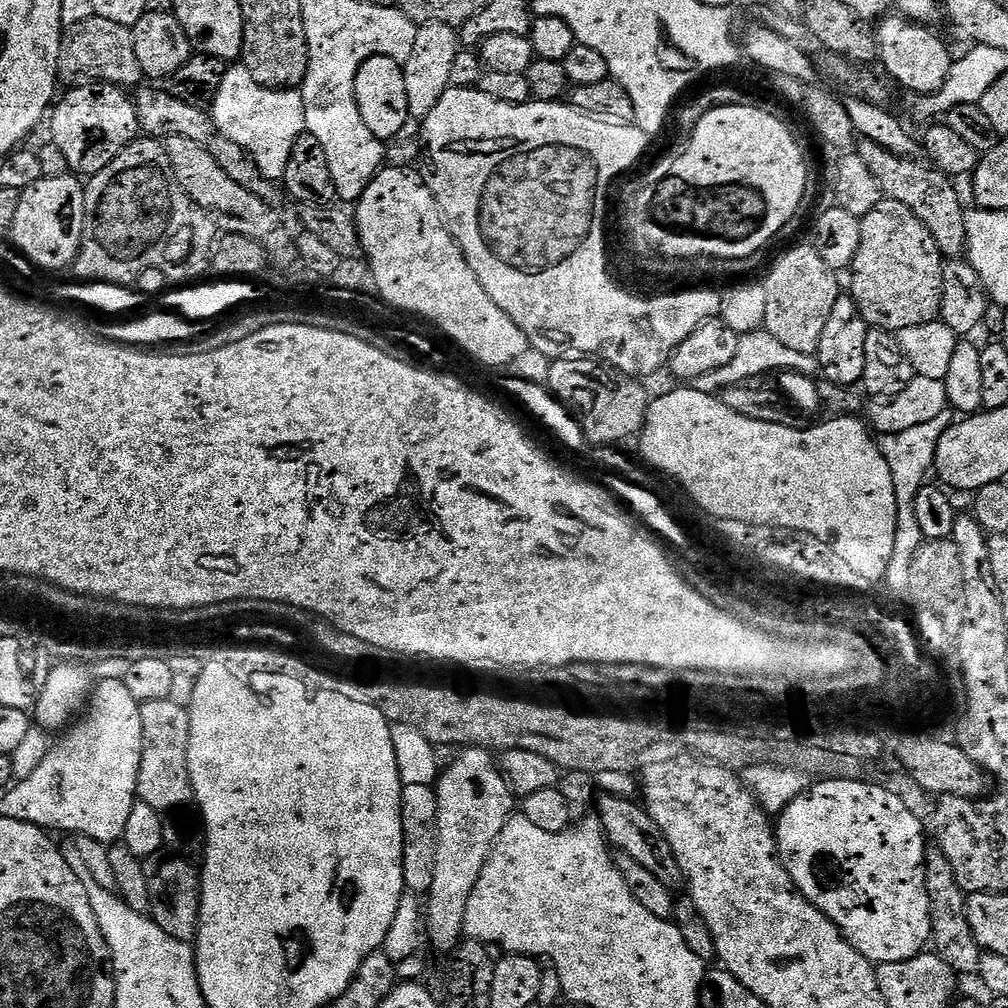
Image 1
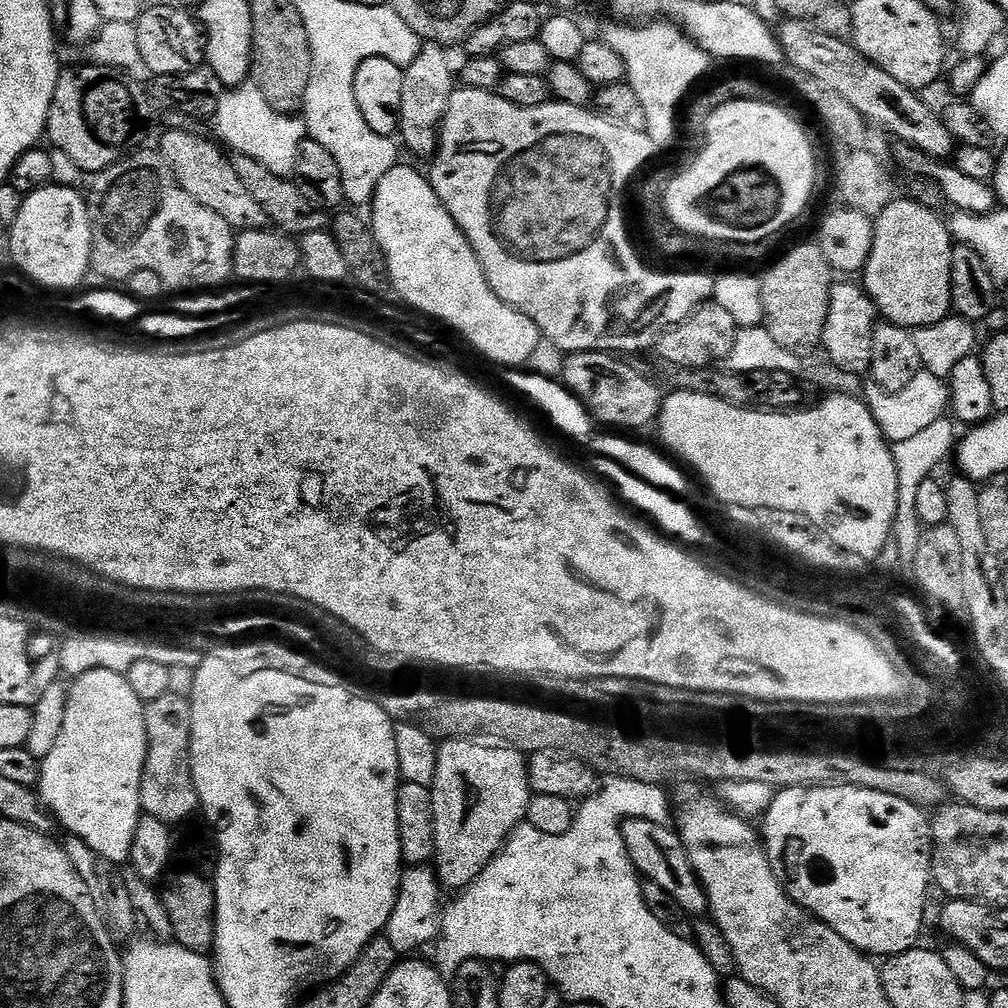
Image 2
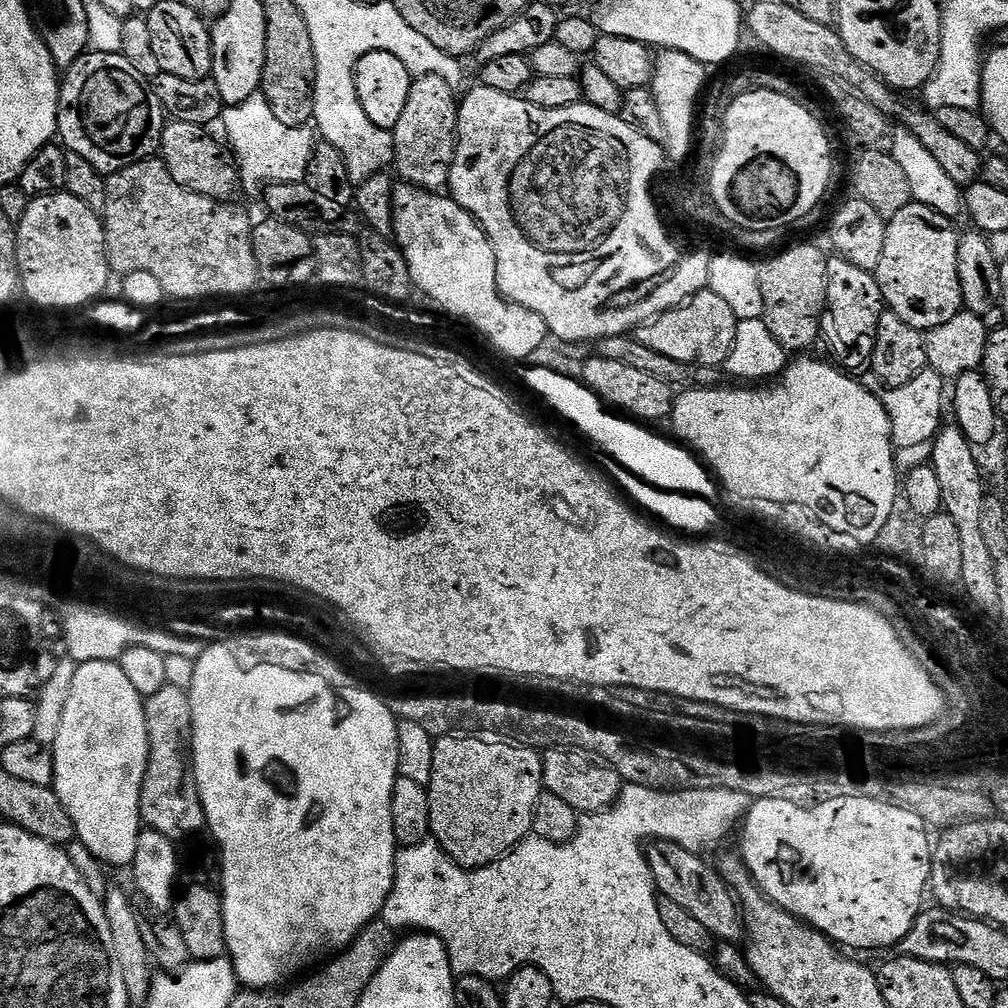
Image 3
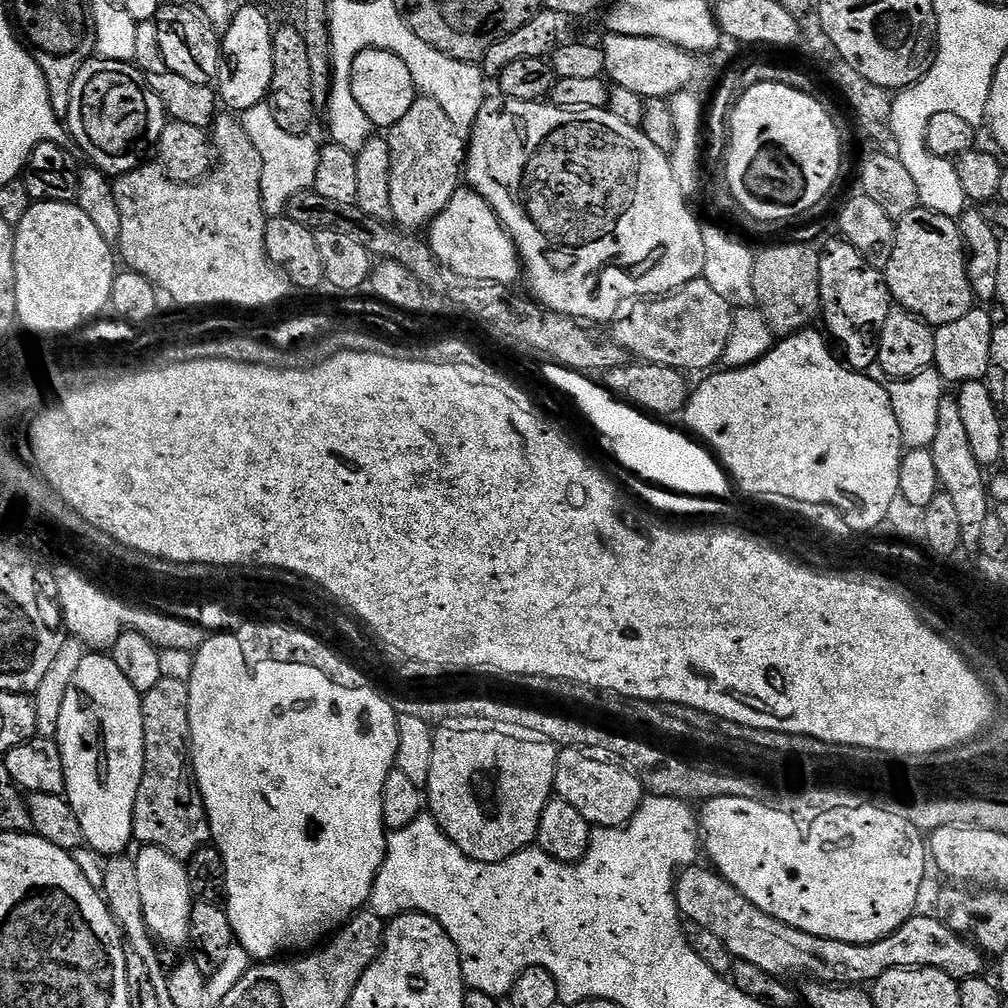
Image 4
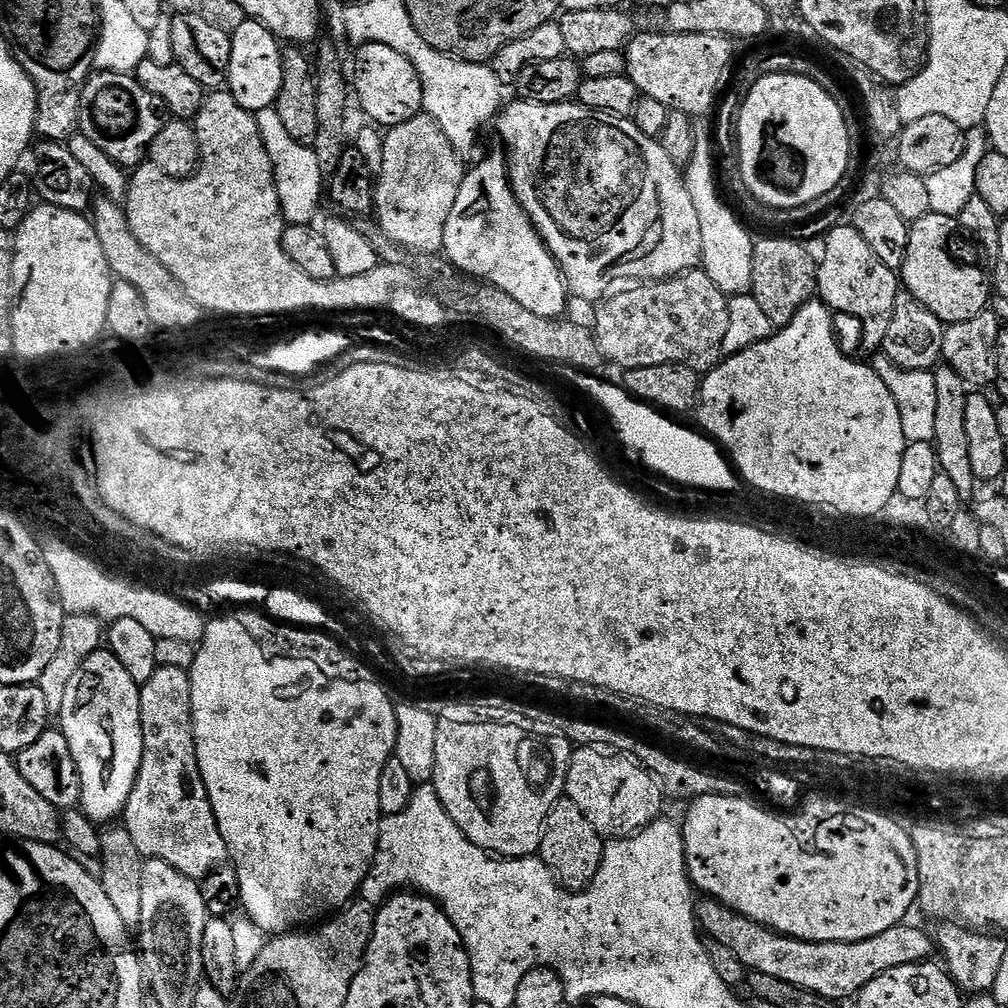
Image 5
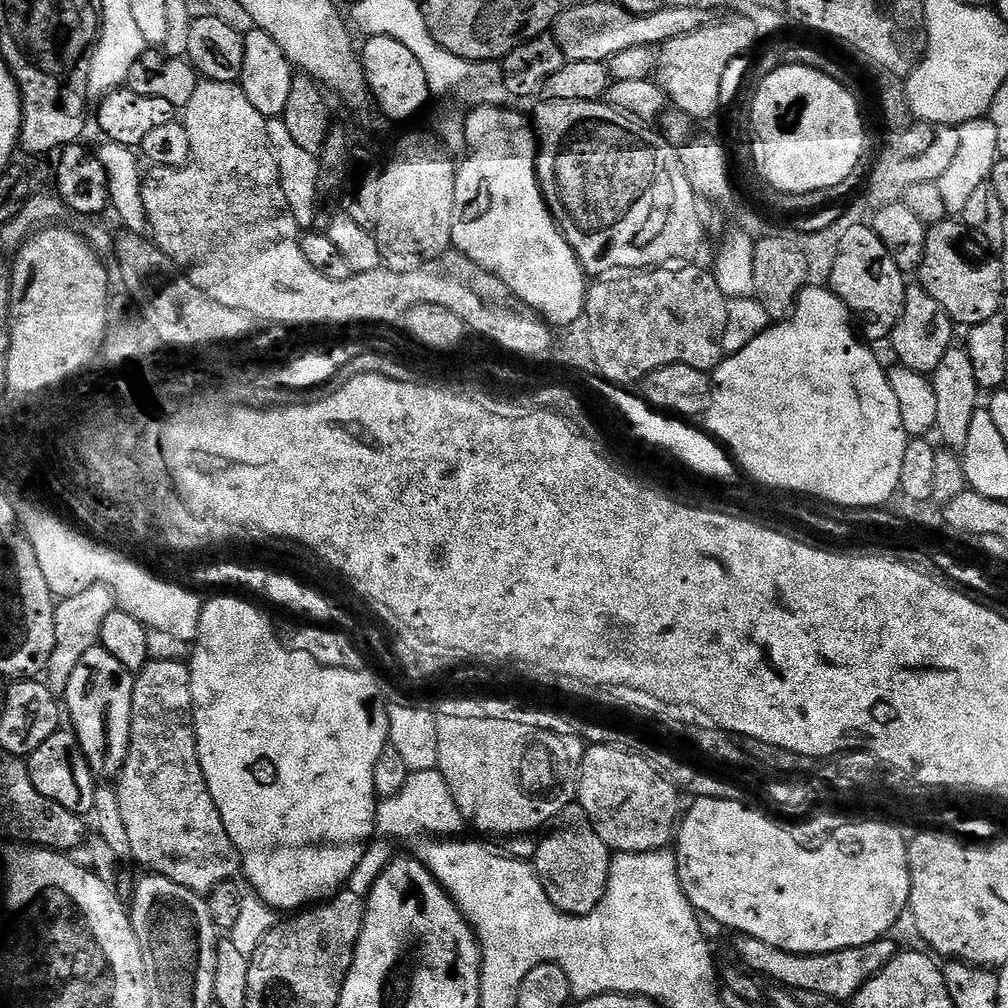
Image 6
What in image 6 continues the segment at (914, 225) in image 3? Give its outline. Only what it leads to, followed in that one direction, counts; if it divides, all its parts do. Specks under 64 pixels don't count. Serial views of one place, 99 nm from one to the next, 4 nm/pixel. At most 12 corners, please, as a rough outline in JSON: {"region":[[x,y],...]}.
{"region":[[956,218],[931,225],[918,273],[956,326],[999,316],[999,259],[975,268]]}

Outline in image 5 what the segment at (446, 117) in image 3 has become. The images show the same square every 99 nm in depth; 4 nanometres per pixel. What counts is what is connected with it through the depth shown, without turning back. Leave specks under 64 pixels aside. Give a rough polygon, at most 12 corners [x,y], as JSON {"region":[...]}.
{"region":[[427,114],[383,133],[374,219],[439,253],[466,164]]}

